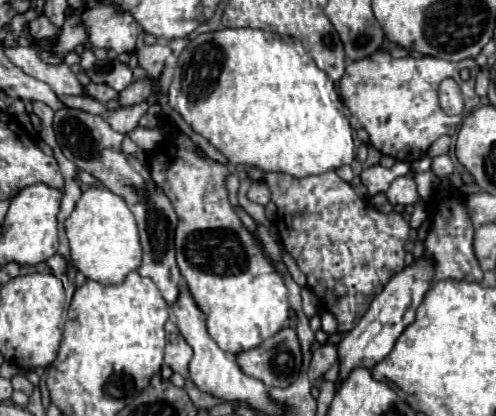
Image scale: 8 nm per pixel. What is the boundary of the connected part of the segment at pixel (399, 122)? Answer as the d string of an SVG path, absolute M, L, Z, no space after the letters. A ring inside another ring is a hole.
M378 50L368 58L350 62L338 86L350 126L354 130L366 130L370 136L370 144L382 154L410 164L422 158L432 142L442 134L456 134L462 120L480 104L480 98L474 92L476 70L478 66L470 58L462 62L448 62L432 56L392 58L386 50ZM462 68L470 70L470 80L460 78ZM444 78L454 78L462 88L466 106L460 116L446 116L438 104L438 84Z

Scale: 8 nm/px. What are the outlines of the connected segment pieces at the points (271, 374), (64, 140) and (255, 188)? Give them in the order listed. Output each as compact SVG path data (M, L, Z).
M286 326L260 346L242 350L234 356L244 374L264 382L266 386L286 388L302 366L302 352L296 330Z
M76 108L56 110L54 132L60 150L68 160L72 160L80 170L86 170L92 176L96 176L108 190L124 198L124 202L128 204L128 208L136 218L140 230L140 242L144 250L144 258L142 258L142 266L138 268L138 274L152 278L152 282L158 286L168 306L172 306L178 300L180 286L184 282L174 258L176 212L172 210L172 204L168 202L166 194L152 182L146 162L132 158L130 154L124 154L120 148L124 136L114 132L104 118L88 114L84 110L76 110Z
M252 182L250 190L248 190L248 198L252 202L258 202L258 204L266 206L270 202L270 190L268 190L268 186L264 182Z

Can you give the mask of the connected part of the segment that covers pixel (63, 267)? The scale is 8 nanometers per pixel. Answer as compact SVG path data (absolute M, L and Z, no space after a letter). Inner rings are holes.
M54 254L46 264L52 268L52 272L54 272L58 278L60 278L62 274L66 274L66 270L68 270L68 262L66 262L64 256L60 256L60 254Z

